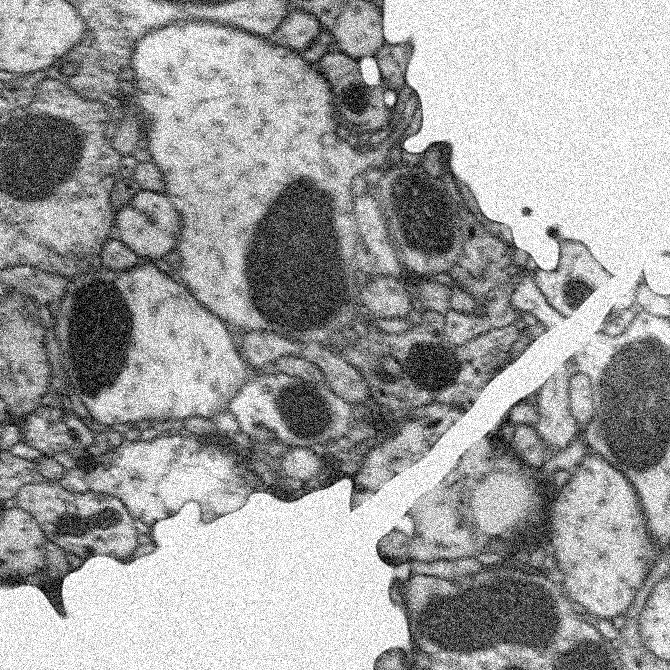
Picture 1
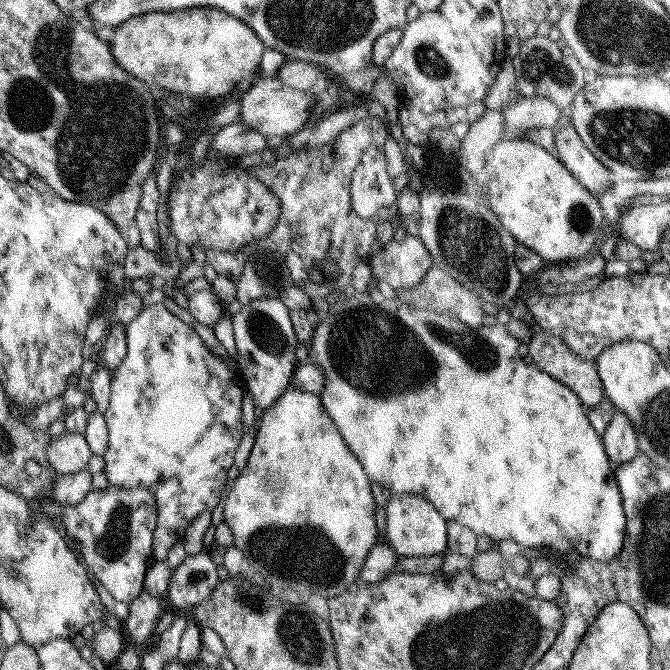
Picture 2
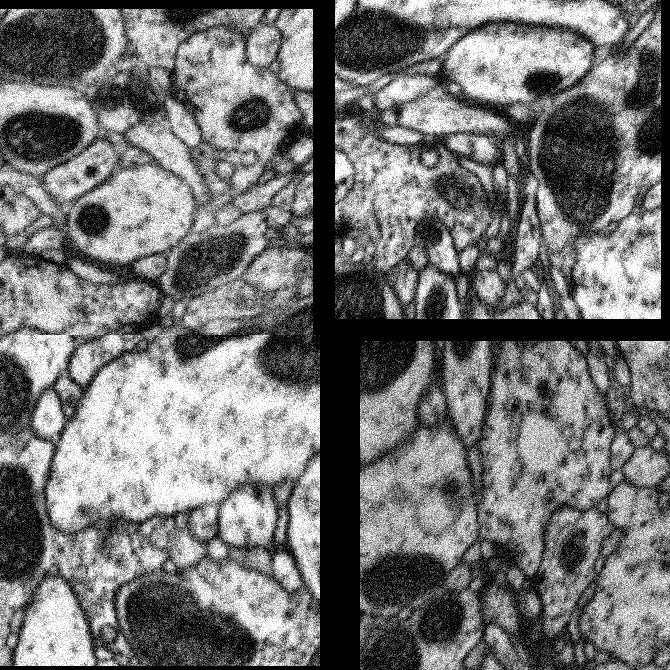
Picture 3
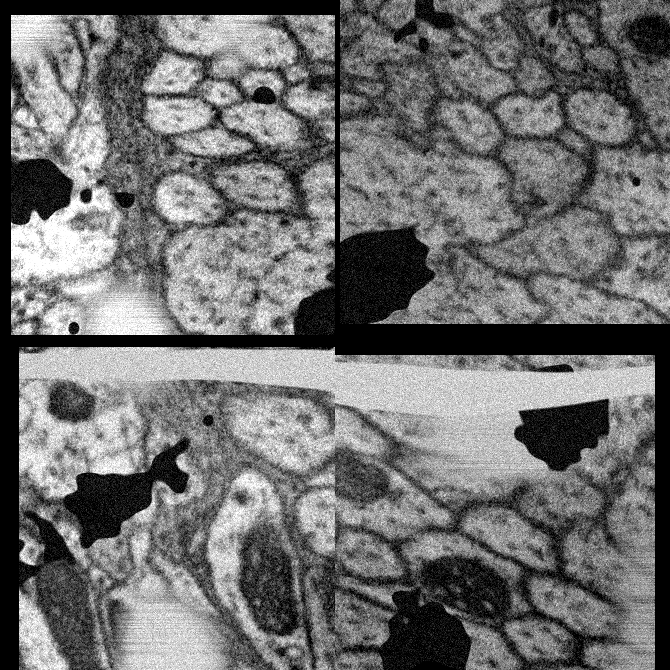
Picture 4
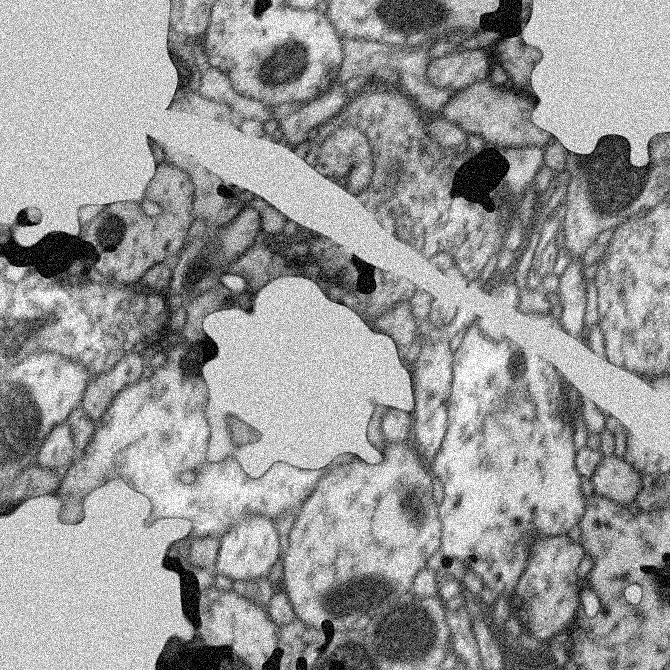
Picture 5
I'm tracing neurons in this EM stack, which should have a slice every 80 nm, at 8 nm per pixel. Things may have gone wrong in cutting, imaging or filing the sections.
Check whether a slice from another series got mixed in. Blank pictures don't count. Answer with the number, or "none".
4

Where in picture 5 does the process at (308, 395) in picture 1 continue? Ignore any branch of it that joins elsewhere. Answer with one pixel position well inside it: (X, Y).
(433, 365)

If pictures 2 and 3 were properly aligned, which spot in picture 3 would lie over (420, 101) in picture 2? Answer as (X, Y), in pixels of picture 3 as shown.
(268, 148)

